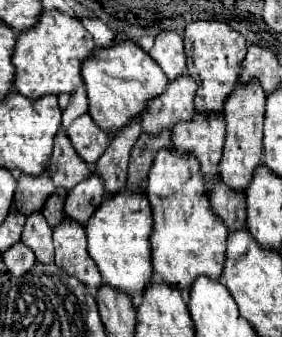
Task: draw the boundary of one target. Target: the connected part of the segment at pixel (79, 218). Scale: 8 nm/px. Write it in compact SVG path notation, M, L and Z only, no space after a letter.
M93 173L89 179L85 179L85 183L79 183L73 191L69 191L69 197L65 201L65 215L85 227L103 199L105 189L101 177Z

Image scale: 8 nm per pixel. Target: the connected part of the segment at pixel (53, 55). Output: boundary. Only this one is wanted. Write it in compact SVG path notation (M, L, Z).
M43 11L39 23L29 31L19 33L17 37L13 53L13 65L17 69L13 83L15 91L29 99L61 93L73 95L83 85L81 65L85 59L93 55L93 51L95 51L93 37L79 19L71 19L61 11Z

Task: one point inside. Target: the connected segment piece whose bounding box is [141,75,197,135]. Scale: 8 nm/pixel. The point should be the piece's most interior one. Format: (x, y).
(177, 105)

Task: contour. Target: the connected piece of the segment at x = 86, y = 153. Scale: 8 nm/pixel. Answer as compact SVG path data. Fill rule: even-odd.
M87 113L67 127L67 137L79 153L79 157L89 165L97 163L97 159L103 155L111 141L109 135L101 133L101 129L93 123L93 119Z

